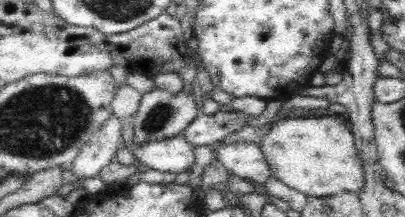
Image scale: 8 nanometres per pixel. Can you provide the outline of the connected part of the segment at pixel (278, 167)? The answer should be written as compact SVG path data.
M338 115L286 117L258 141L271 175L304 196L320 198L344 191L358 194L364 187L364 168L353 134Z

